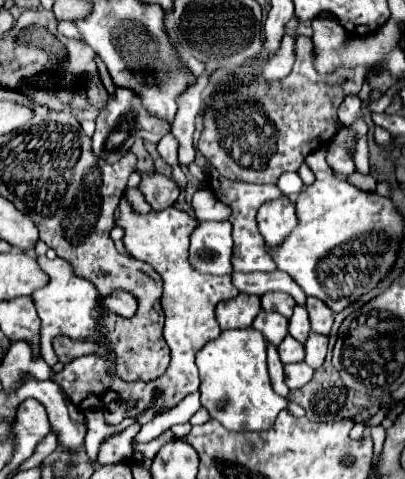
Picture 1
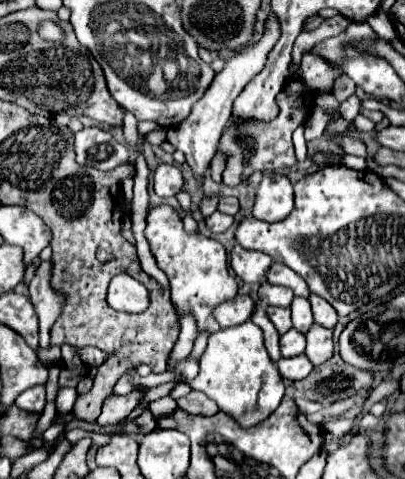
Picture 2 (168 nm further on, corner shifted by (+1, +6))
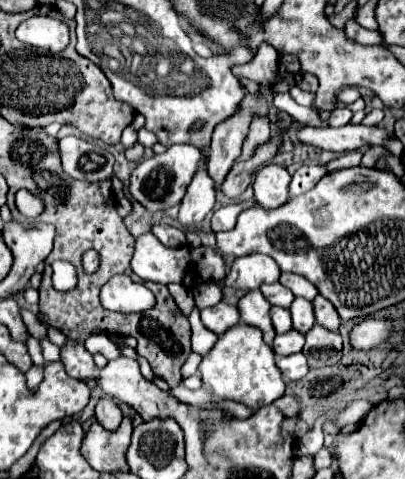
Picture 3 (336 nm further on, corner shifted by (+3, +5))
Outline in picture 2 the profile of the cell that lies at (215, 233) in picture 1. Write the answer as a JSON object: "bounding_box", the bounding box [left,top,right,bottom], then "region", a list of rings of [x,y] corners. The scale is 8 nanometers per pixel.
{"bounding_box":[207,212,233,232],"region":[[[213,212],[211,216],[207,216],[207,228],[211,232],[225,232],[231,224],[233,224],[233,216],[229,216],[229,214]]]}

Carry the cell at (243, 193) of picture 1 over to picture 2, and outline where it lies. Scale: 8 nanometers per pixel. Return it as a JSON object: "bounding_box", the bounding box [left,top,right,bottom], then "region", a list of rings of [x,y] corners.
{"bounding_box":[231,246,273,282],"region":[[[235,246],[231,252],[231,268],[243,282],[265,282],[271,264],[273,258],[263,252],[245,250],[241,246]]]}

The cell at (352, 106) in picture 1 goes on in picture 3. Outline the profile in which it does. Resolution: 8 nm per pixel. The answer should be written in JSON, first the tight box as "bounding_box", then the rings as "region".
{"bounding_box":[329,107,353,127],"region":[[[339,107],[339,109],[331,111],[329,125],[331,125],[331,127],[343,127],[343,125],[347,125],[347,123],[351,121],[351,117],[353,117],[351,109],[347,109],[347,107]]]}

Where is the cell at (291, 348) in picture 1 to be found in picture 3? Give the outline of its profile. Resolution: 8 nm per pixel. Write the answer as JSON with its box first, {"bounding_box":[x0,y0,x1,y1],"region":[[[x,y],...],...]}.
{"bounding_box":[273,329,305,355],"region":[[[291,329],[291,331],[275,337],[273,351],[277,355],[293,355],[293,353],[299,353],[303,349],[303,345],[305,345],[305,337],[299,331]]]}

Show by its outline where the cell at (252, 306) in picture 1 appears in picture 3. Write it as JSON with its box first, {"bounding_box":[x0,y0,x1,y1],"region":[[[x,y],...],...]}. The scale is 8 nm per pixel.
{"bounding_box":[201,303,241,335],"region":[[[217,303],[215,307],[203,309],[201,311],[201,321],[207,329],[211,329],[217,335],[223,335],[229,327],[237,325],[241,319],[239,309],[235,305],[227,305],[227,303]]]}

